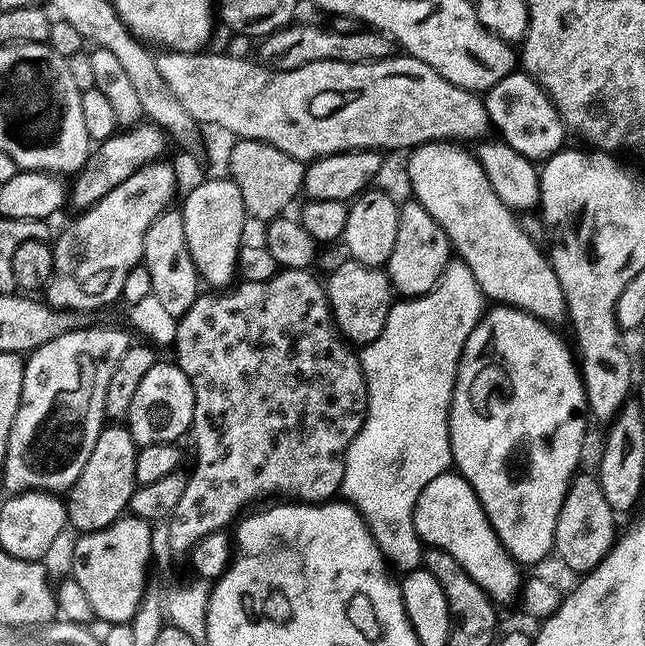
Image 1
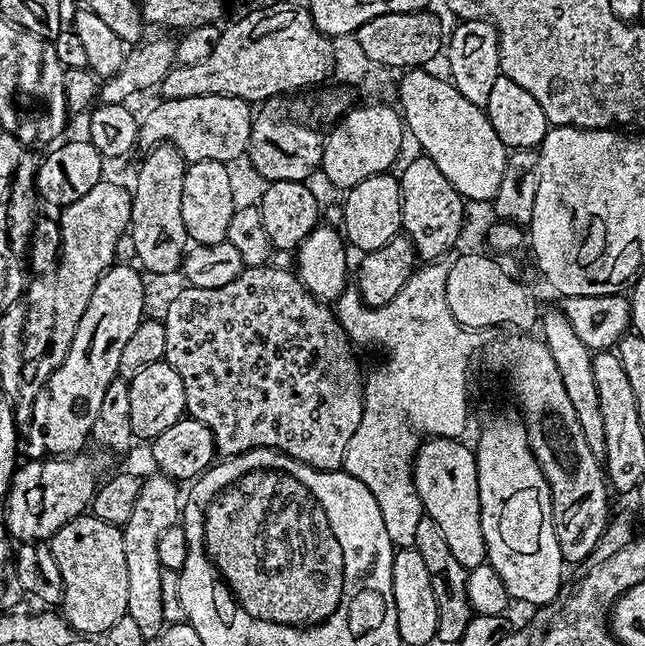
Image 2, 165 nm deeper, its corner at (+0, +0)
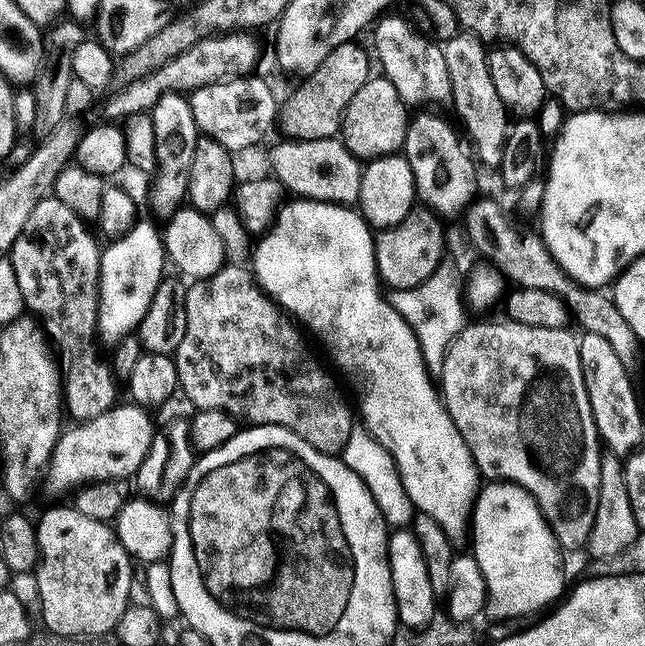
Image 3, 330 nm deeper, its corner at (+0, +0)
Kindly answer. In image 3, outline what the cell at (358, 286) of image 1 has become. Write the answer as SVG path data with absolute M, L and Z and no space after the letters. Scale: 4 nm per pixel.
M413 206L410 214L406 214L406 218L402 218L400 224L375 233L376 275L389 289L413 288L426 282L426 278L430 278L430 274L434 274L434 270L446 256L444 228L440 224L443 224L441 217L437 216L432 209Z

